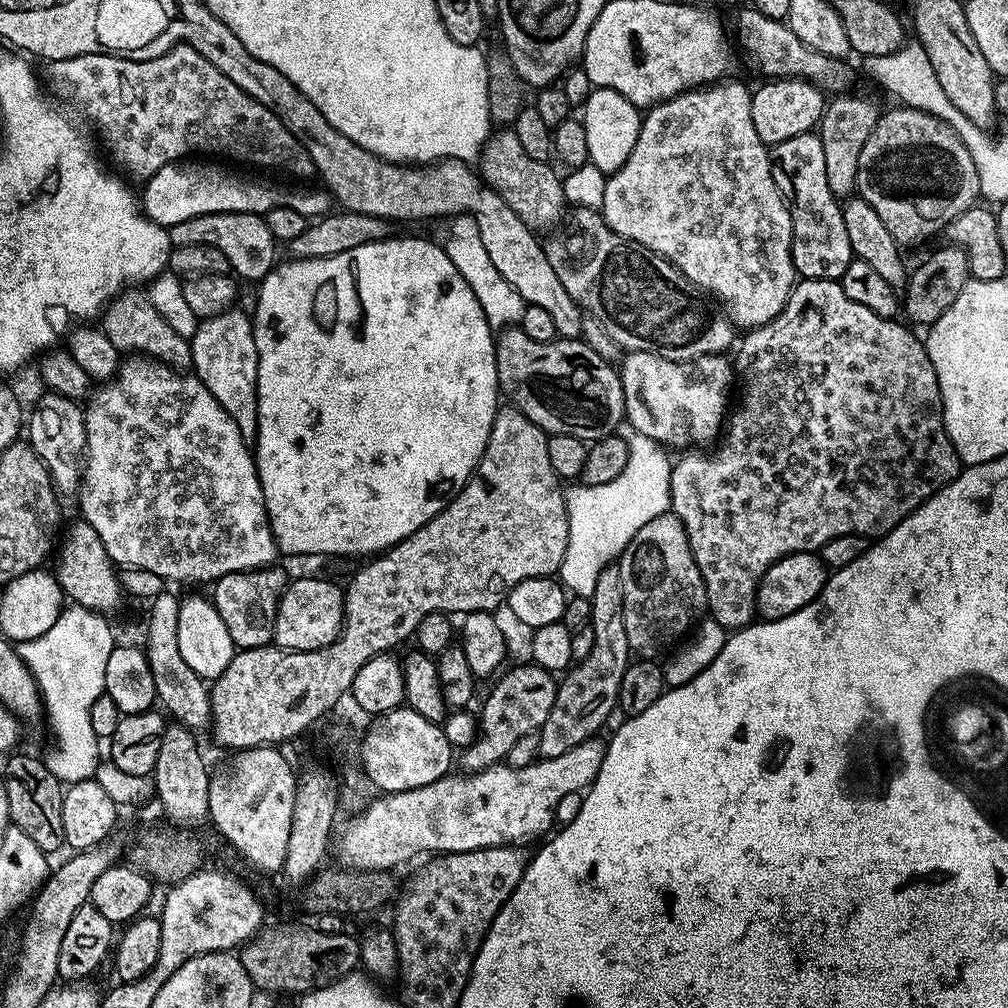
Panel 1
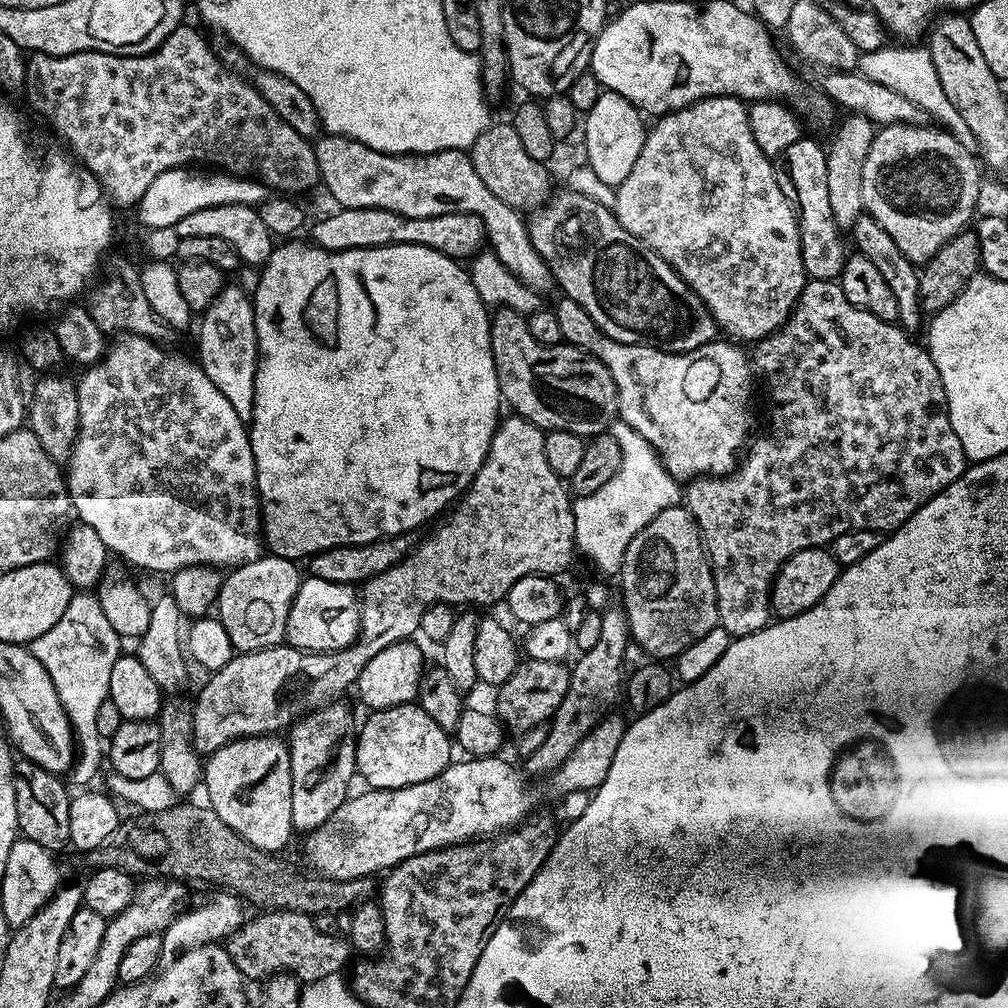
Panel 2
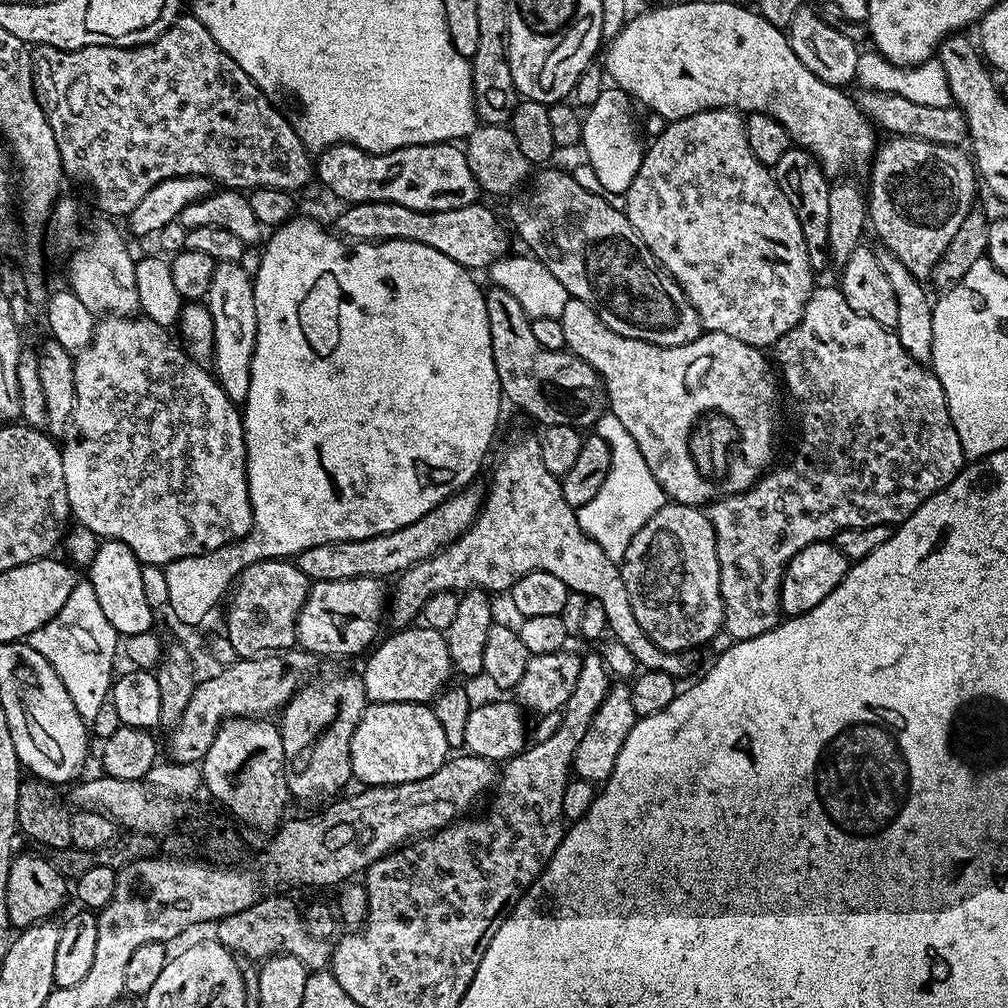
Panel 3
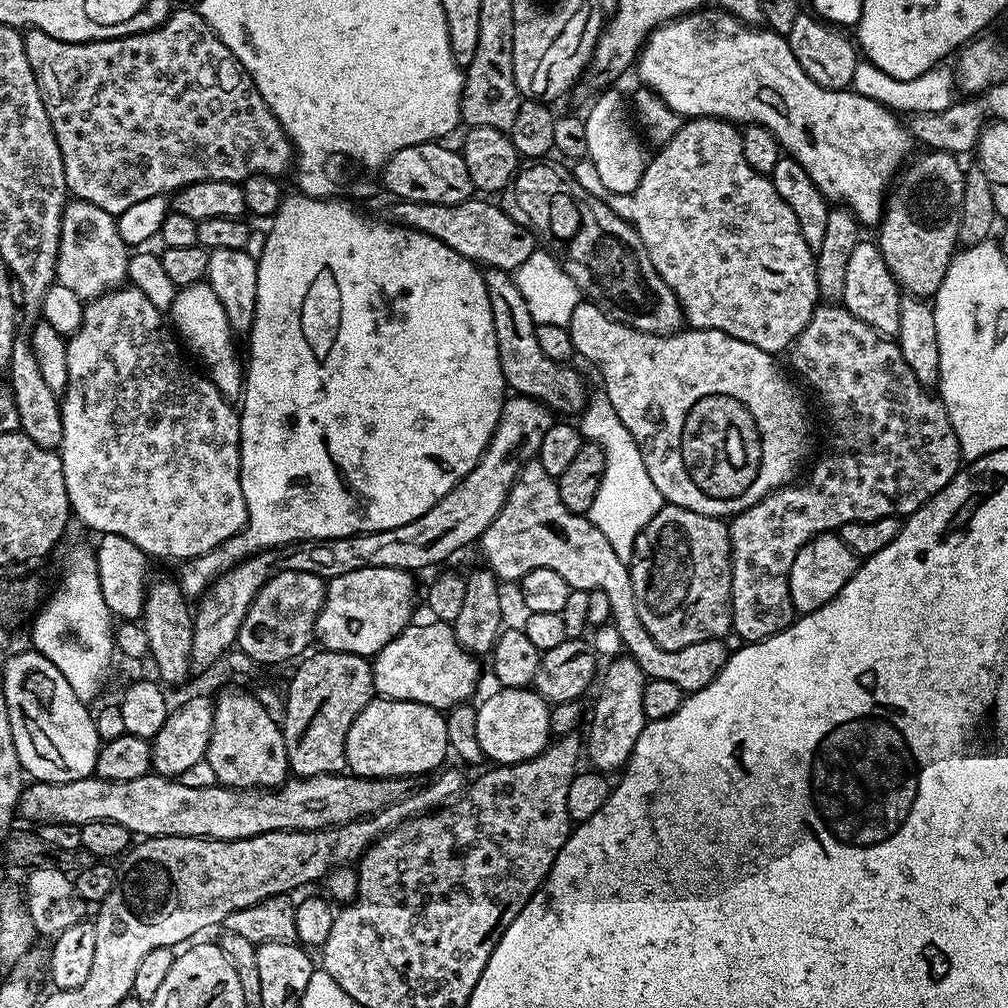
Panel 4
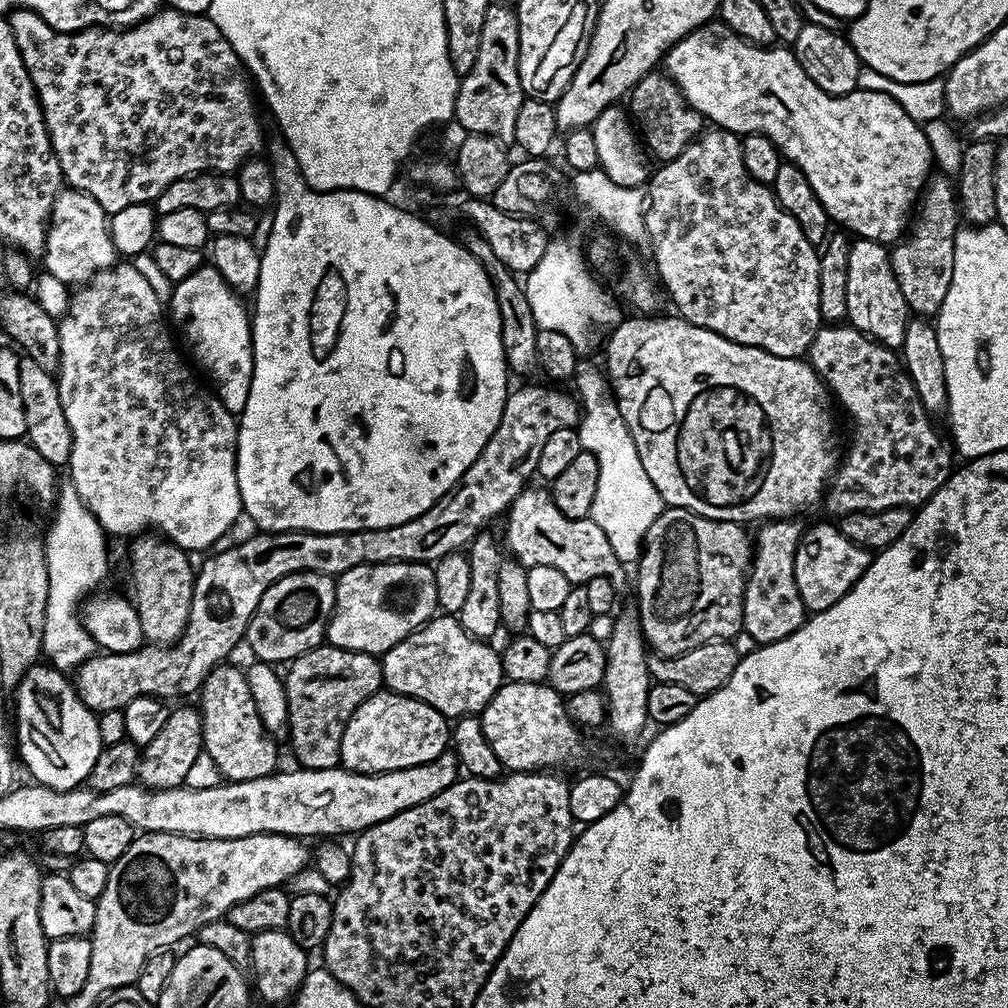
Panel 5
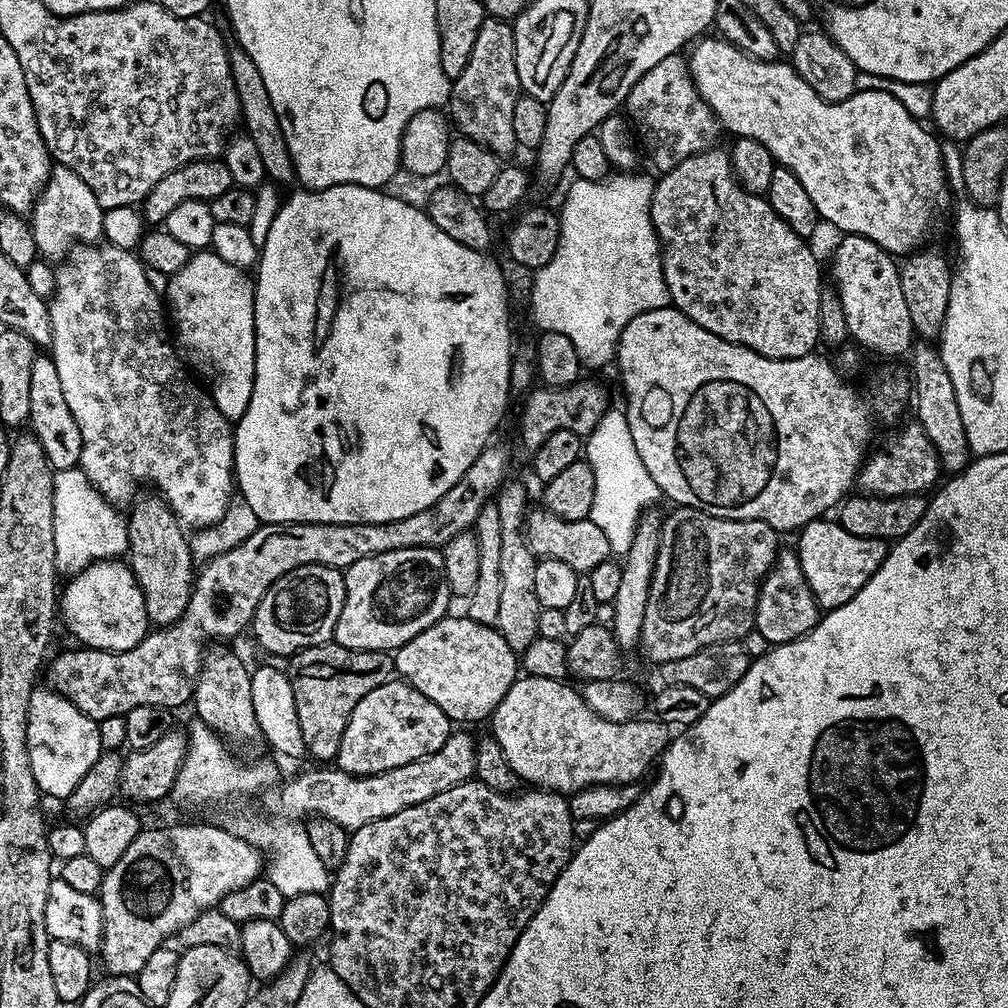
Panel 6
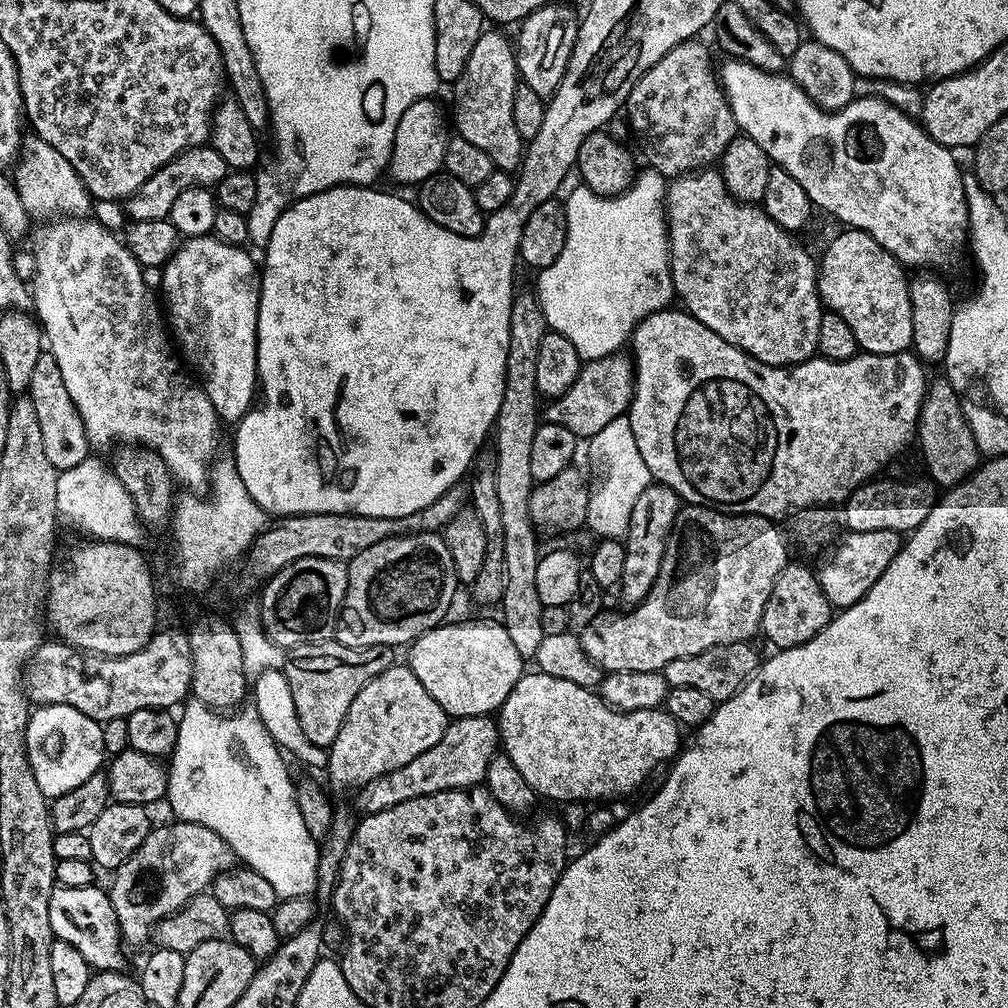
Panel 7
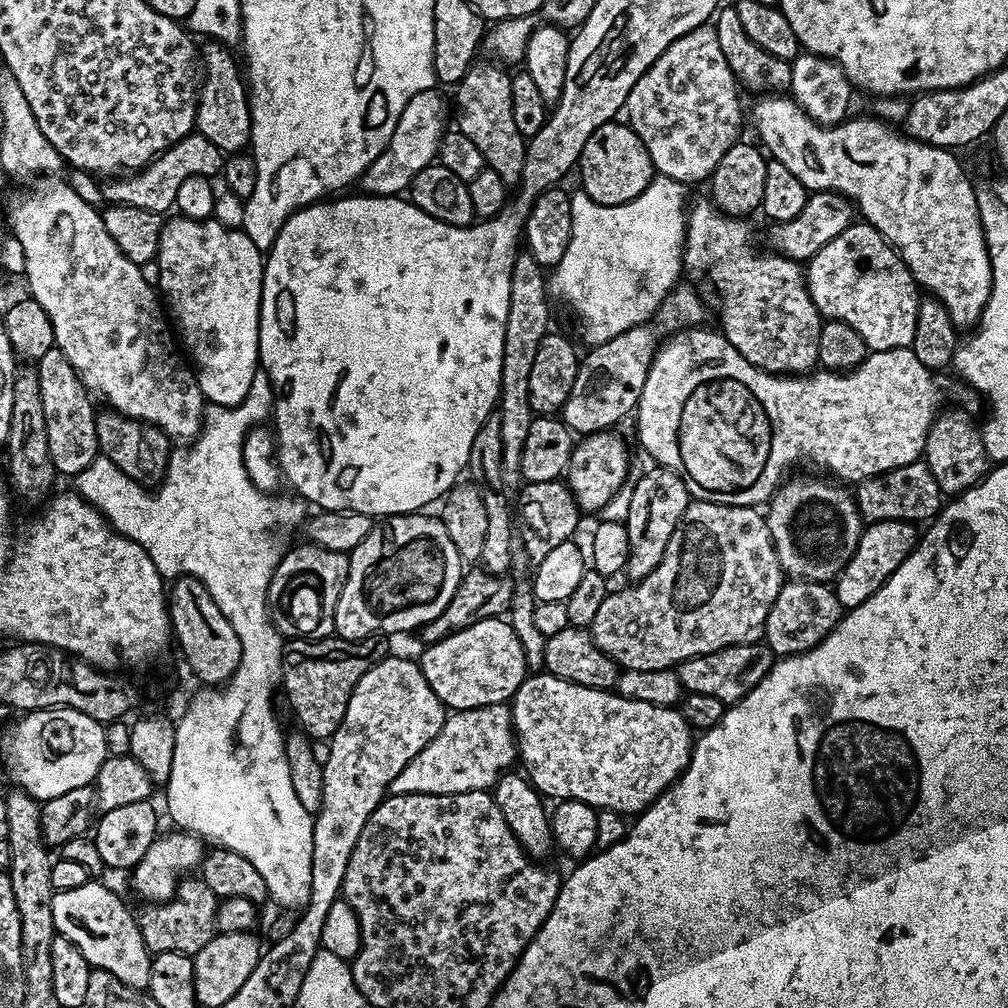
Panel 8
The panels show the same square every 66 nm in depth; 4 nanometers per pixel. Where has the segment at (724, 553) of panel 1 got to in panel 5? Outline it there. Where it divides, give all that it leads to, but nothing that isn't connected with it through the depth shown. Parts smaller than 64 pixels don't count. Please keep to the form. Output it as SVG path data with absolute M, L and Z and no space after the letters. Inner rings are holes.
M828 322L814 334L806 359L821 380L828 385L829 393L844 407L852 419L852 441L826 489L822 501L836 518L848 512L877 512L891 508L911 508L927 502L948 481L954 471L951 443L932 425L933 417L922 406L905 372L901 357L885 344L879 344L865 332L859 332L847 322ZM796 518L769 520L759 525L760 533L754 536L752 566L748 569L742 602L742 632L756 640L752 642L757 645L773 644L794 634L806 619L802 594L798 594L798 582L794 582L794 558L802 535L798 521Z

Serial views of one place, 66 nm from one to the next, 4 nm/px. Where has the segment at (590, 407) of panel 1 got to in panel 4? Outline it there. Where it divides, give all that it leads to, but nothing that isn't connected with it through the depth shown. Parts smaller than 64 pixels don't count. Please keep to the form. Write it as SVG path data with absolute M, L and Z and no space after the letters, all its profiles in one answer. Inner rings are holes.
M485 267L483 274L486 294L490 298L490 314L494 314L494 338L498 342L498 362L502 366L505 385L515 395L528 396L546 405L553 414L560 415L561 412L564 418L579 417L588 404L590 388L571 368L571 363L555 364L542 354L542 346L538 346L536 337L537 324L532 320L530 306L526 306L526 298L522 298L522 290L518 290L513 273Z

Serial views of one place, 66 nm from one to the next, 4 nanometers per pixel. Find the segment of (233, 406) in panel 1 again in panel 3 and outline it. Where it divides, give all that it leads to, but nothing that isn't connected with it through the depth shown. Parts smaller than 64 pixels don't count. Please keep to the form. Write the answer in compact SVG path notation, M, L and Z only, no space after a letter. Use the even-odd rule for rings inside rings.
M243 263L217 264L206 297L206 307L214 322L214 354L210 364L222 390L237 406L243 405L248 398L250 366L258 334L258 314L254 310L254 276L244 267Z

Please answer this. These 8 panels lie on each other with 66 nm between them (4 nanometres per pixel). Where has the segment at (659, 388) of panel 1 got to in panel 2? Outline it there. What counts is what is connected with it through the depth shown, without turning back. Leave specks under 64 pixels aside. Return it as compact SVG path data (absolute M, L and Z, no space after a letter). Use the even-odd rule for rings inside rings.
M560 298L554 304L554 311L558 326L562 326L563 343L573 344L575 348L589 352L602 361L610 372L610 378L614 380L619 419L628 423L650 444L673 479L687 482L702 476L726 476L736 467L738 457L750 436L748 427L752 424L752 376L754 380L754 369L749 357L742 349L735 348L740 346L724 338L717 338L711 344L698 346L698 350L689 352L664 352L645 344L620 344L600 331L590 314L578 306L578 302Z

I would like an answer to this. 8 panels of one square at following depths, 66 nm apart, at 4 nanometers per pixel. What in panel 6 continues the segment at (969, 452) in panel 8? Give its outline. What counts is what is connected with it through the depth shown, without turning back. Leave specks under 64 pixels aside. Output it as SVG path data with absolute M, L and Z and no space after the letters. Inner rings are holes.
M932 342L917 343L911 349L911 356L910 392L914 404L916 400L915 423L920 424L926 438L930 438L940 459L941 469L948 474L961 472L970 463L970 453L966 442L966 426L962 426L962 414L958 414L958 398L954 398L954 382L950 382L946 362L942 362L940 349Z

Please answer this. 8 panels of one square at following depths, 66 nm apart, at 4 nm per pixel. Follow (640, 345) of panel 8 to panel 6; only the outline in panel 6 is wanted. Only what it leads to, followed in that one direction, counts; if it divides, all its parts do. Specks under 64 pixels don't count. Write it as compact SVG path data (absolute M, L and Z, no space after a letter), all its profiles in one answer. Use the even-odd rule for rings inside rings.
M587 378L577 380L568 388L533 387L523 400L524 405L520 408L520 440L528 450L542 446L542 442L546 442L554 430L570 430L578 433L581 438L587 438L604 412L610 408L607 390Z

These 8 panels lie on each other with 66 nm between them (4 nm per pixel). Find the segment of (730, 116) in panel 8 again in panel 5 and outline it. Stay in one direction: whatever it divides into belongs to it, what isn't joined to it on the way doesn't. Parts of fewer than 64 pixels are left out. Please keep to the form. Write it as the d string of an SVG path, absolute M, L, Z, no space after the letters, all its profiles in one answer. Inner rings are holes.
M660 70L648 72L631 88L626 108L638 129L643 147L651 155L653 152L660 162L673 160L690 141L700 135L706 124L700 112L685 102L684 97L676 91L676 85Z

